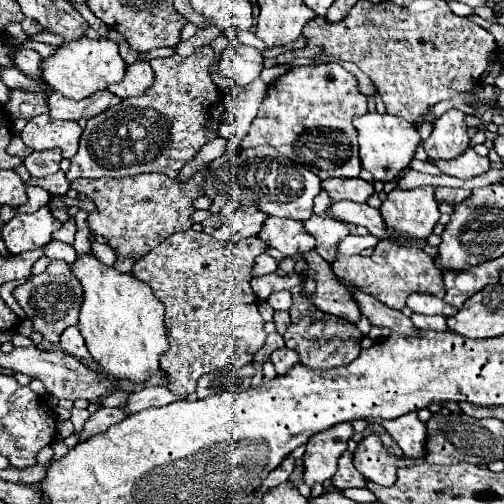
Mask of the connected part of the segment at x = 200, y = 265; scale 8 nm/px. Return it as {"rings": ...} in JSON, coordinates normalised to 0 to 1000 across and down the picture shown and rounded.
{"rings":[[[371,456],[335,468],[335,476],[272,516],[264,544],[296,563],[331,607],[335,694],[319,702],[315,722],[339,750],[335,774],[379,786],[403,742],[446,726],[470,734],[502,718],[502,702],[526,683],[530,663],[494,556],[506,512],[526,496],[530,484],[510,468],[458,484],[427,476],[407,460]]]}

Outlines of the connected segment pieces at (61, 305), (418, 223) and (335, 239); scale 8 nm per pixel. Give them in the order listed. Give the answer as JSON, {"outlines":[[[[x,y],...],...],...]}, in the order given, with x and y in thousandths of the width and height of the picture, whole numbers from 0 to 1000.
{"outlines":[[[[101,516],[85,544],[62,548],[54,560],[34,567],[26,575],[26,587],[50,615],[50,627],[65,639],[69,659],[77,659],[93,683],[117,683],[121,659],[137,647],[149,647],[157,635],[157,611],[165,595],[161,563],[153,552],[145,552],[145,540],[121,516]]],[[[859,369],[819,377],[780,373],[756,409],[756,425],[772,456],[804,464],[827,480],[855,464],[875,429]]],[[[621,425],[613,437],[601,440],[601,448],[629,476],[625,500],[653,524],[661,524],[661,516],[669,512],[673,480],[692,464],[692,444],[677,444],[677,437],[661,437],[661,429],[649,425]]]]}

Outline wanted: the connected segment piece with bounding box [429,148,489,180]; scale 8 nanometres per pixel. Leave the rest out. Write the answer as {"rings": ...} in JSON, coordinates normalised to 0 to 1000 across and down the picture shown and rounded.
{"rings":[[[938,294],[919,302],[915,310],[899,317],[851,317],[855,325],[867,325],[867,333],[887,345],[915,357],[931,357],[938,349],[950,349],[970,337],[970,313],[954,313]]]}

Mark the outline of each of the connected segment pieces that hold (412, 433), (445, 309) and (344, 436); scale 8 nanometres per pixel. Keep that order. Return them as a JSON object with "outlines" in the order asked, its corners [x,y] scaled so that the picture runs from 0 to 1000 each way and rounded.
{"outlines":[[[[812,817],[788,833],[756,833],[756,845],[796,885],[808,909],[831,909],[843,901],[847,849],[827,829],[827,817]]],[[[815,583],[808,607],[827,623],[879,623],[887,631],[907,619],[907,611],[895,611],[895,603],[859,583]]],[[[665,841],[629,865],[617,865],[609,877],[605,917],[605,960],[621,964],[625,956],[645,956],[669,937],[669,913],[688,893],[688,873],[700,865],[696,841]]]]}

